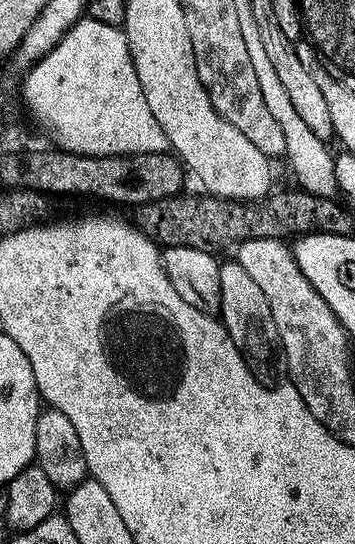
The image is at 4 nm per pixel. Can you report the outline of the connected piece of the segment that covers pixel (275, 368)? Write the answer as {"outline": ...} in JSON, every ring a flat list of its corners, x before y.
{"outline":[[222,260,219,266,219,320,253,378,262,383,276,382,280,378,277,376,283,373,283,354,279,331,275,331,275,319,271,319,271,307,267,307,263,291,259,291,251,275,239,267,237,260]]}

